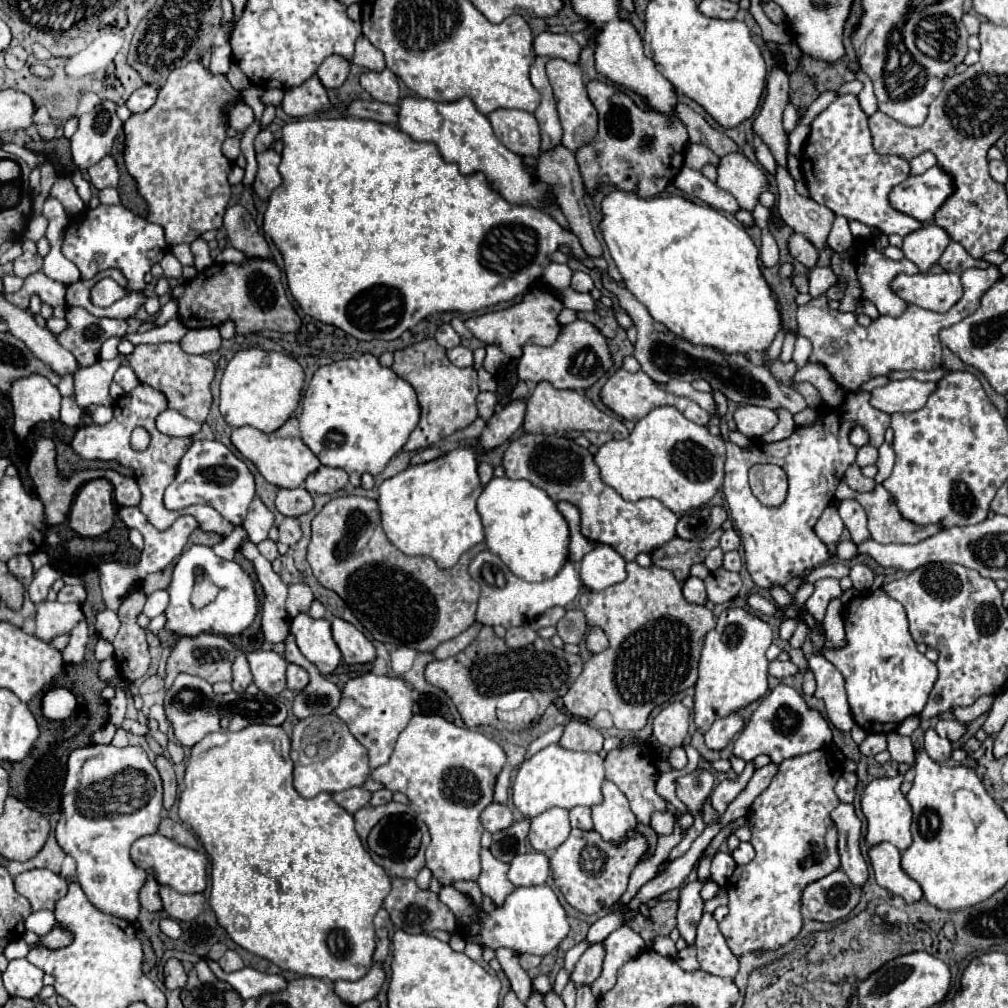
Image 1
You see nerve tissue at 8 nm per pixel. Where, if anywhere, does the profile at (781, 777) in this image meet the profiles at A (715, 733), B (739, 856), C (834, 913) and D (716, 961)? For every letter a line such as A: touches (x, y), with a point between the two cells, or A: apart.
A: apart
B: touches (752, 858)
C: touches (806, 885)
D: touches (725, 941)

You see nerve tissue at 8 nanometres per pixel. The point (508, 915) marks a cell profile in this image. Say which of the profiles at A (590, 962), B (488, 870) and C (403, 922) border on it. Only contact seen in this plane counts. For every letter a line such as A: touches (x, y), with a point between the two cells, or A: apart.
A: apart
B: touches (505, 897)
C: touches (450, 910)

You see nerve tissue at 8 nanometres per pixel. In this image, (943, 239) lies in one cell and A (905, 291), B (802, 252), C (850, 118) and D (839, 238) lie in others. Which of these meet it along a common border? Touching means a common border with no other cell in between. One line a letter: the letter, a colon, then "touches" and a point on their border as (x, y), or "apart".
A: touches (925, 272)
B: apart
C: touches (913, 231)
D: apart

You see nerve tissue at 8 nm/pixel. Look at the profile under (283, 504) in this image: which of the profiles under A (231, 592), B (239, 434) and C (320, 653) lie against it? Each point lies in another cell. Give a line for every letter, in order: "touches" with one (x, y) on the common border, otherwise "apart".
A: apart
B: touches (291, 488)
C: apart

